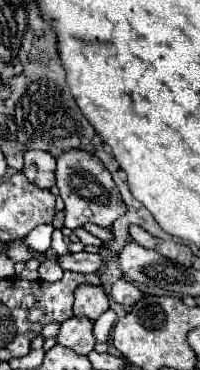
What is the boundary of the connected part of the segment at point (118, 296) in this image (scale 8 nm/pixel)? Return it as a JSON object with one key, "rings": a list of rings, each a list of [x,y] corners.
{"rings":[[[118,279],[118,281],[112,285],[110,297],[112,297],[112,301],[118,303],[118,305],[134,305],[134,303],[142,297],[142,291],[136,289],[130,281]]]}

